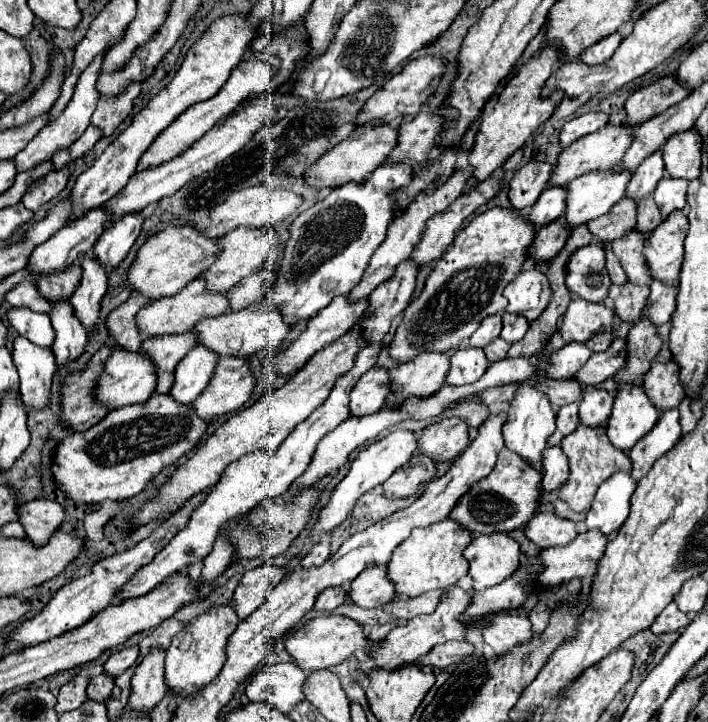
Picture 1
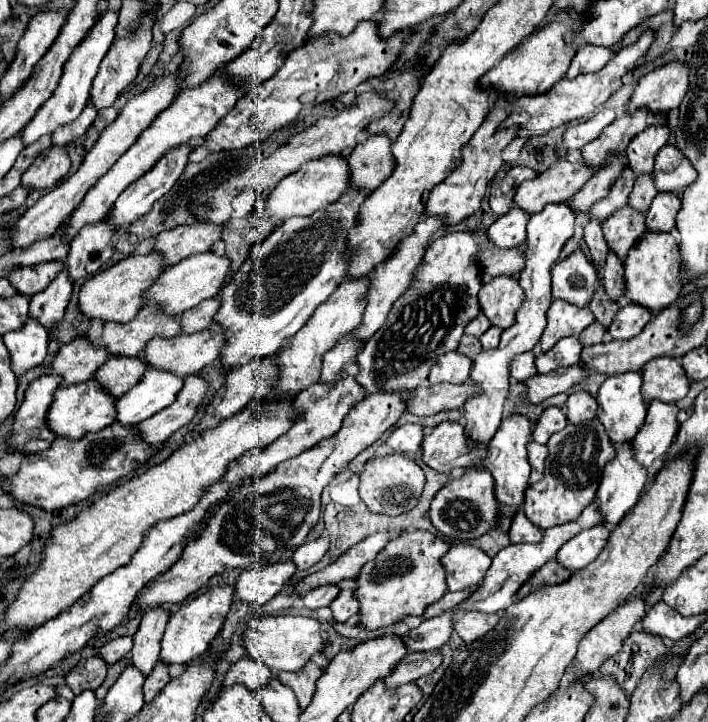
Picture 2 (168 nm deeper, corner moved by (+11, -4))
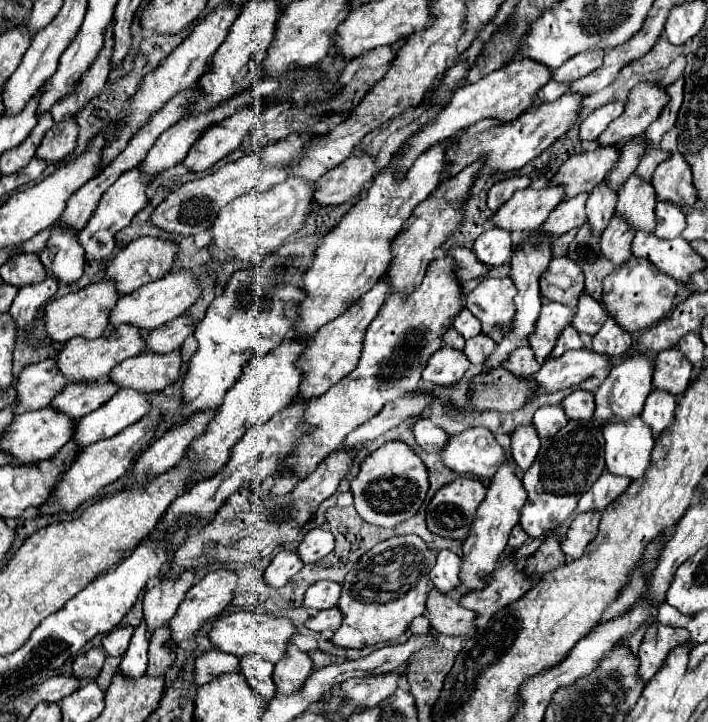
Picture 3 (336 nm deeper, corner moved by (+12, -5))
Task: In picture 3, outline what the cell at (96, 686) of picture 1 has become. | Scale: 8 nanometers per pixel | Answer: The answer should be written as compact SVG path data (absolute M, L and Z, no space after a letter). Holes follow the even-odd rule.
M92 648L86 654L80 654L74 658L72 668L74 668L74 676L78 676L80 680L86 678L96 678L100 674L100 668L106 660L106 652L104 648Z

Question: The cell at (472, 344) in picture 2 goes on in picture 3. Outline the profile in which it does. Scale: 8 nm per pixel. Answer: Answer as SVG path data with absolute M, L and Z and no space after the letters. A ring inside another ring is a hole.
M448 328L442 338L444 338L444 344L446 344L446 346L452 346L452 348L456 348L456 350L462 350L462 348L464 348L464 342L466 342L454 328Z

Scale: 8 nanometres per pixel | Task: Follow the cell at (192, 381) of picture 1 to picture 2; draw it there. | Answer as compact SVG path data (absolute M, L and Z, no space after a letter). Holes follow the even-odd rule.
M147 369L141 383L117 399L117 421L141 423L169 407L183 387L183 377L167 369Z

